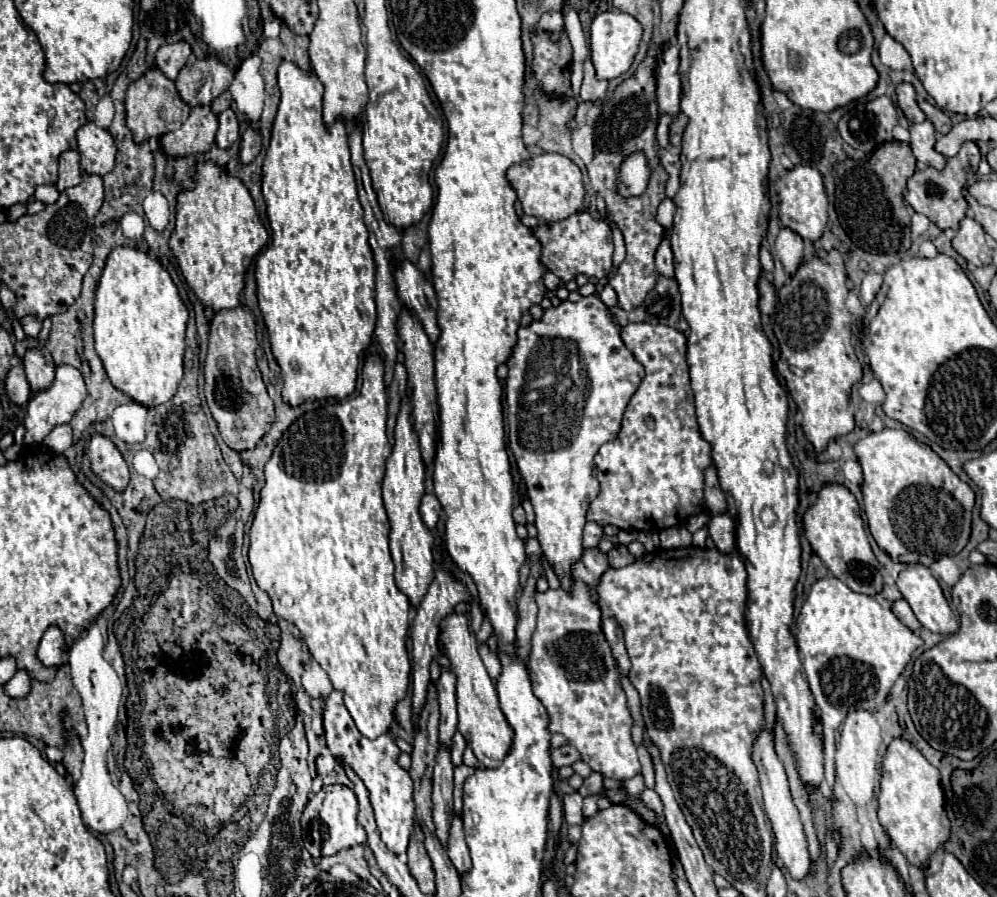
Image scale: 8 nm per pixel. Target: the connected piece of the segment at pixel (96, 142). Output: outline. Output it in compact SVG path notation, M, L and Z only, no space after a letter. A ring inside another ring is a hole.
M94 122L84 124L78 132L80 166L86 176L106 176L114 168L116 144L108 130L98 128Z

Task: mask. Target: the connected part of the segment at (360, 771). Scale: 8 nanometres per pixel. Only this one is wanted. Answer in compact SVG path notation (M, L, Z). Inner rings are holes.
M334 690L328 696L326 706L324 706L324 738L326 738L332 754L338 760L342 760L344 764L348 764L370 790L370 802L374 808L376 824L378 824L380 838L386 844L386 848L392 850L394 854L404 854L408 848L410 836L414 834L414 826L416 826L414 802L412 802L412 778L406 770L402 770L396 764L400 750L392 740L392 732L382 734L376 740L368 740L366 736L362 736L350 716L350 712L346 710L346 706L342 702L342 694Z

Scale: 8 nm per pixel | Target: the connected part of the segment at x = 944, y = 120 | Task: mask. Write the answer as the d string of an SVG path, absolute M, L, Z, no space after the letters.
M920 100L918 104L920 104L922 112L926 114L926 118L934 124L936 132L940 132L940 134L948 134L948 130L952 128L952 126L950 126L950 118L948 118L948 114L946 114L946 112L942 112L940 108L936 108L936 106L928 104L926 100Z

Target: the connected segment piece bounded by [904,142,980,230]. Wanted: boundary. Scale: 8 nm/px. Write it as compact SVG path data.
M966 142L960 148L960 154L947 160L944 170L934 170L934 168L926 168L926 170L916 170L906 184L906 192L904 192L904 200L920 214L926 214L940 230L958 228L958 222L966 216L968 204L962 196L962 190L966 186L968 174L976 174L980 162L980 150L974 142Z

